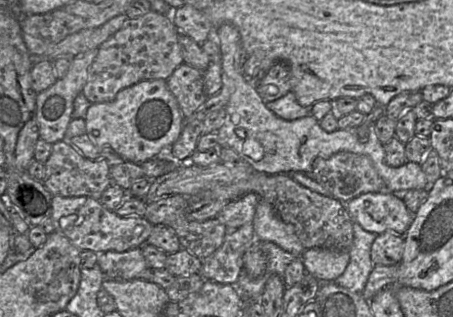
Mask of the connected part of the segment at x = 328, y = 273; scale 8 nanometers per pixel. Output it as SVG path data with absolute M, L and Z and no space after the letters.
M311 248L303 252L301 259L306 273L320 282L333 282L344 273L350 254L349 251Z

